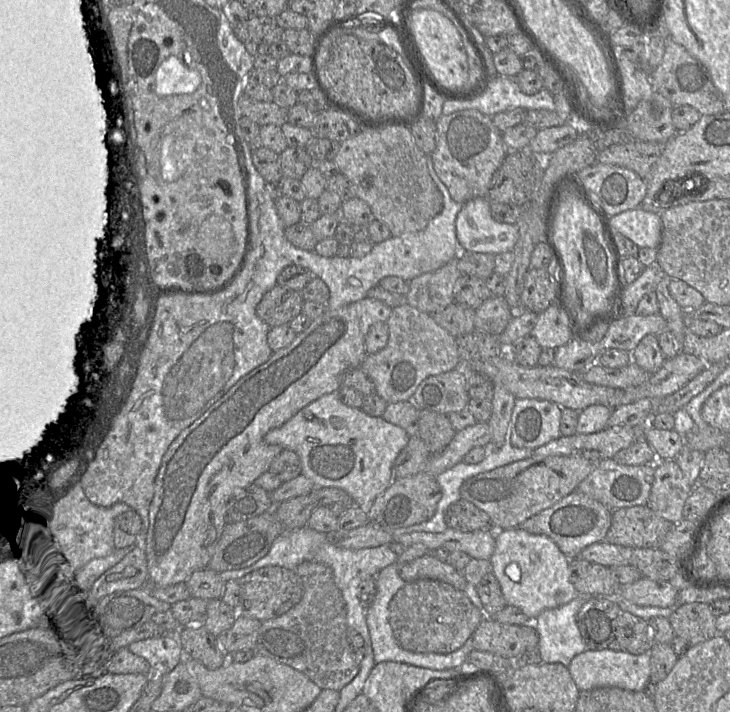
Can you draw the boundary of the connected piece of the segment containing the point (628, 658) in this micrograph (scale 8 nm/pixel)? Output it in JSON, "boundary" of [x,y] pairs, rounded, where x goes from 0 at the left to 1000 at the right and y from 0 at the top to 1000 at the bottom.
{"boundary":[[[836,912],[803,913],[784,926],[778,941],[795,971],[845,965],[860,971],[878,972],[890,956],[890,919],[867,920]]]}

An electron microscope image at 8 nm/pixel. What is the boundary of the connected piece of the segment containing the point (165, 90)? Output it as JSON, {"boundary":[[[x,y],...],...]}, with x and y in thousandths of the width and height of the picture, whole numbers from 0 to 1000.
{"boundary":[[[232,79],[215,98],[214,131],[219,136],[262,132],[275,114],[274,103],[256,91],[252,79]]]}

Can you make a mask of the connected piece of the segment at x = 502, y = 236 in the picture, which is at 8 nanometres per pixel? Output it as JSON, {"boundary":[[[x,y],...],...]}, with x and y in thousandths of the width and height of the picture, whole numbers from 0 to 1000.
{"boundary":[[[667,277],[634,285],[623,309],[625,333],[632,353],[685,357],[701,353],[710,337],[707,315],[678,310]]]}

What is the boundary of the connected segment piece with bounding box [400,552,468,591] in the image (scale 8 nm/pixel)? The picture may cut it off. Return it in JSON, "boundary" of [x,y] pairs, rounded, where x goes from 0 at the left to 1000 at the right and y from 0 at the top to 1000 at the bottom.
{"boundary":[[[590,775],[549,795],[548,809],[555,817],[579,812],[600,815],[630,830],[636,830],[641,820],[633,803],[625,801],[618,792],[603,788]]]}

